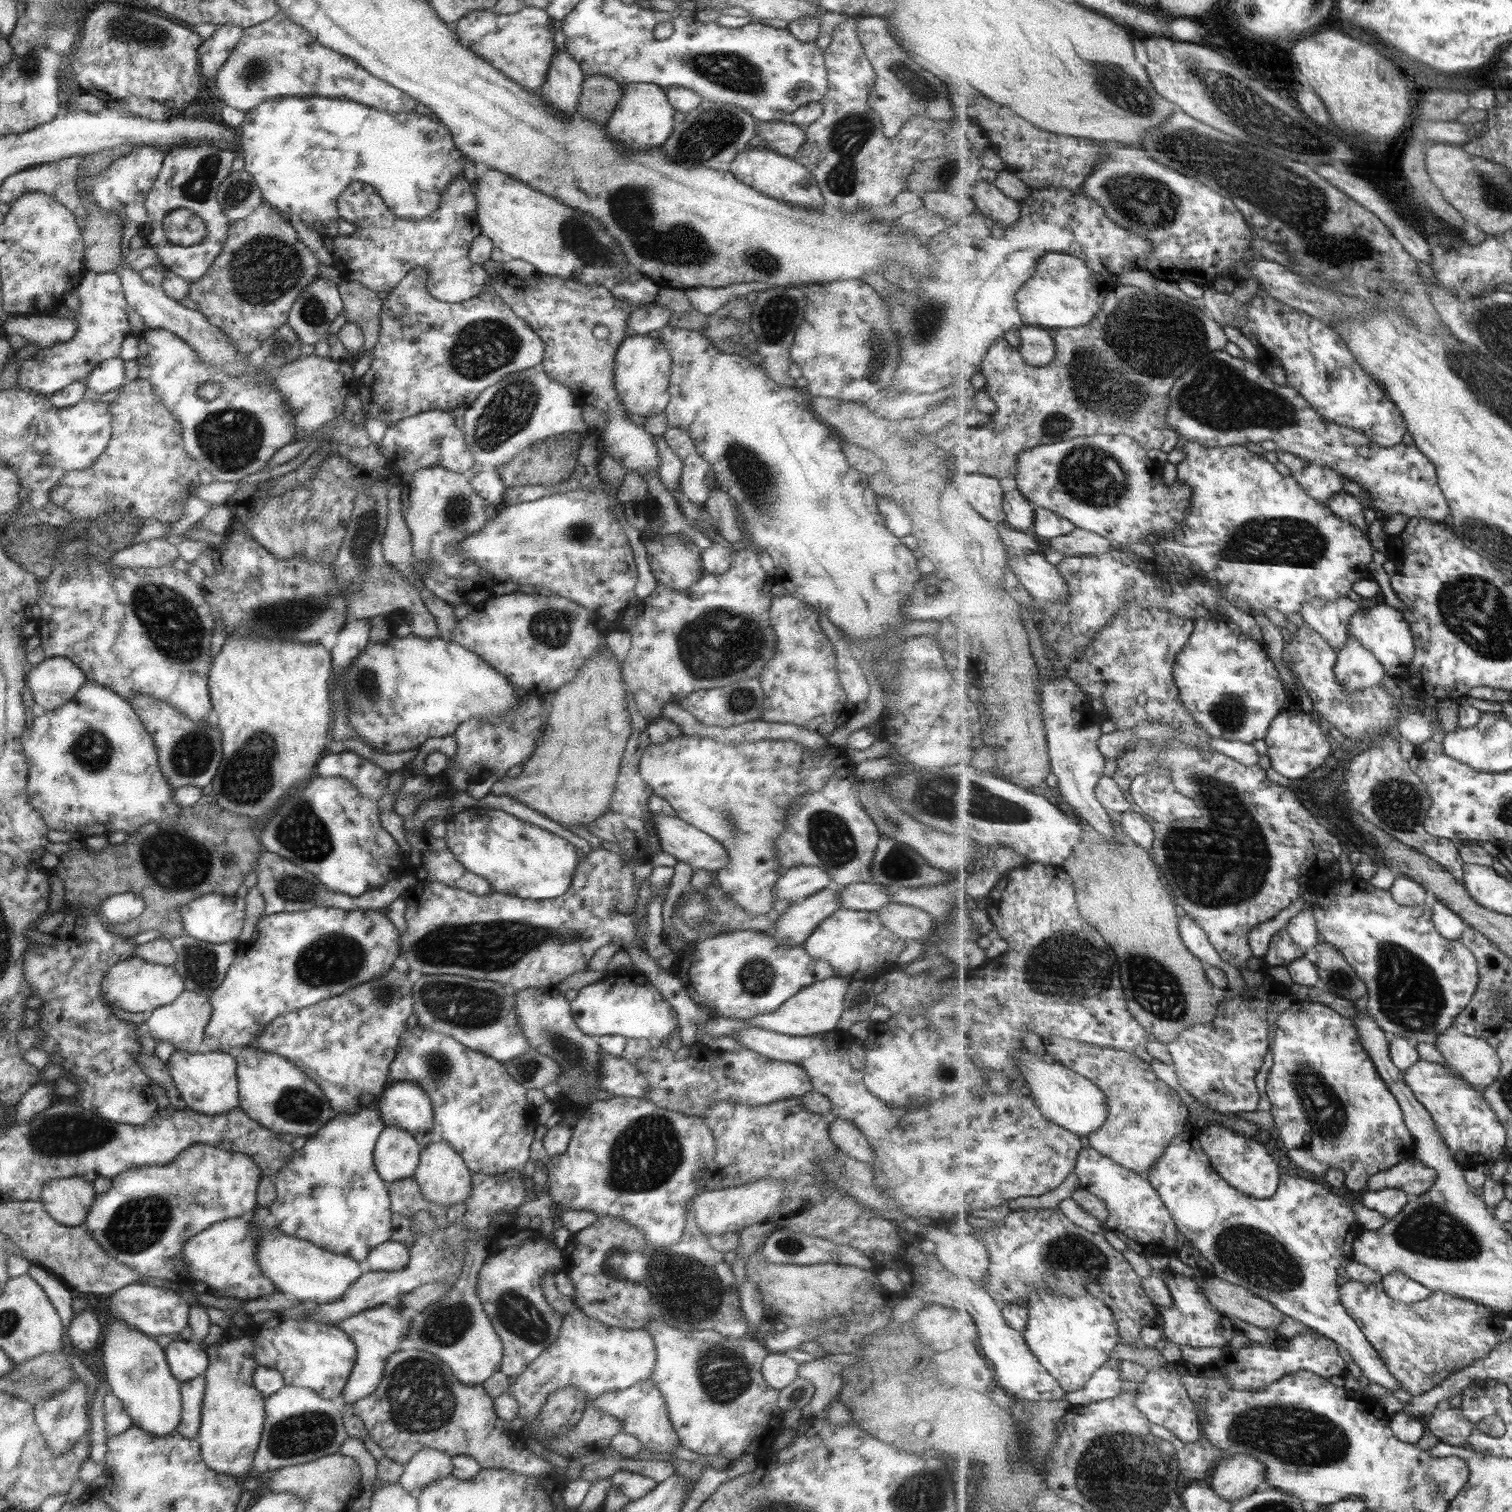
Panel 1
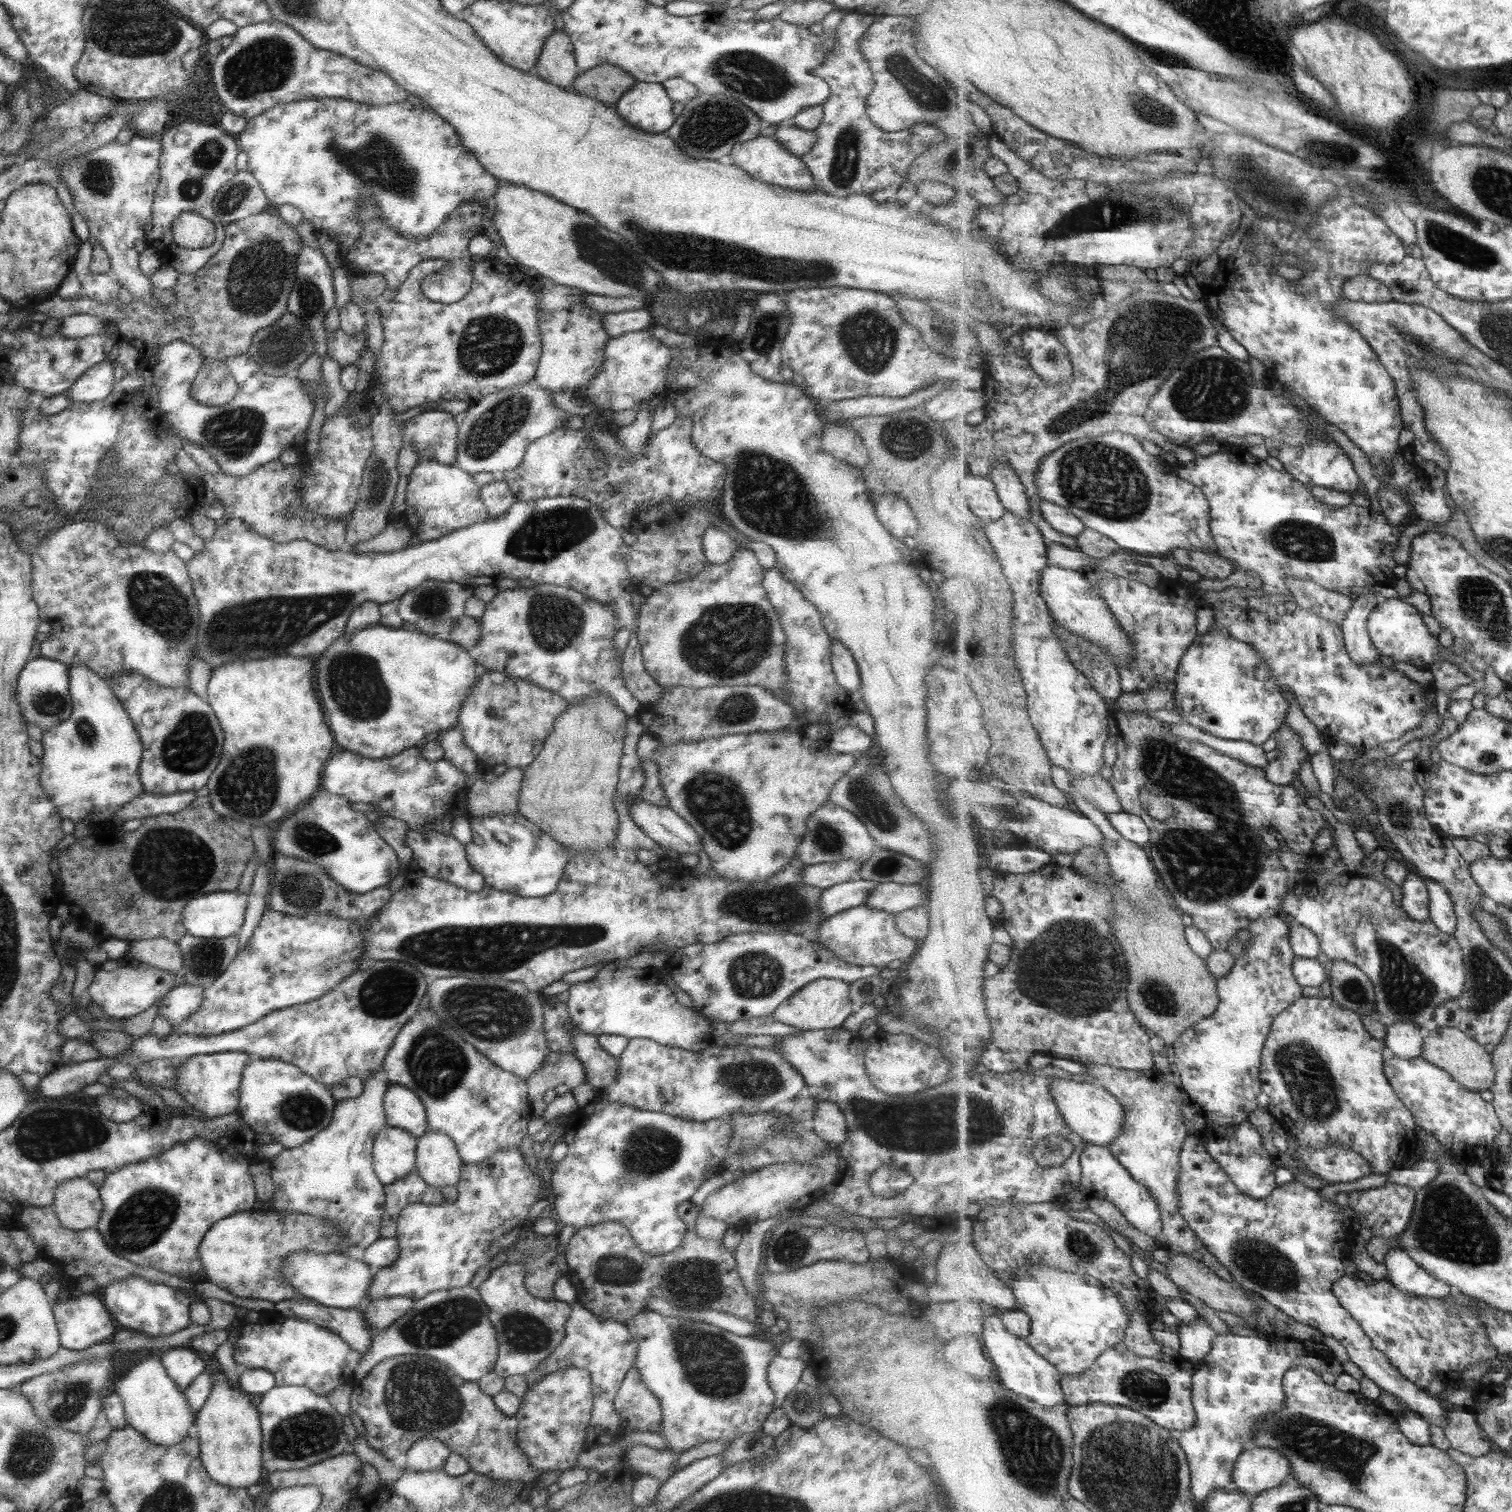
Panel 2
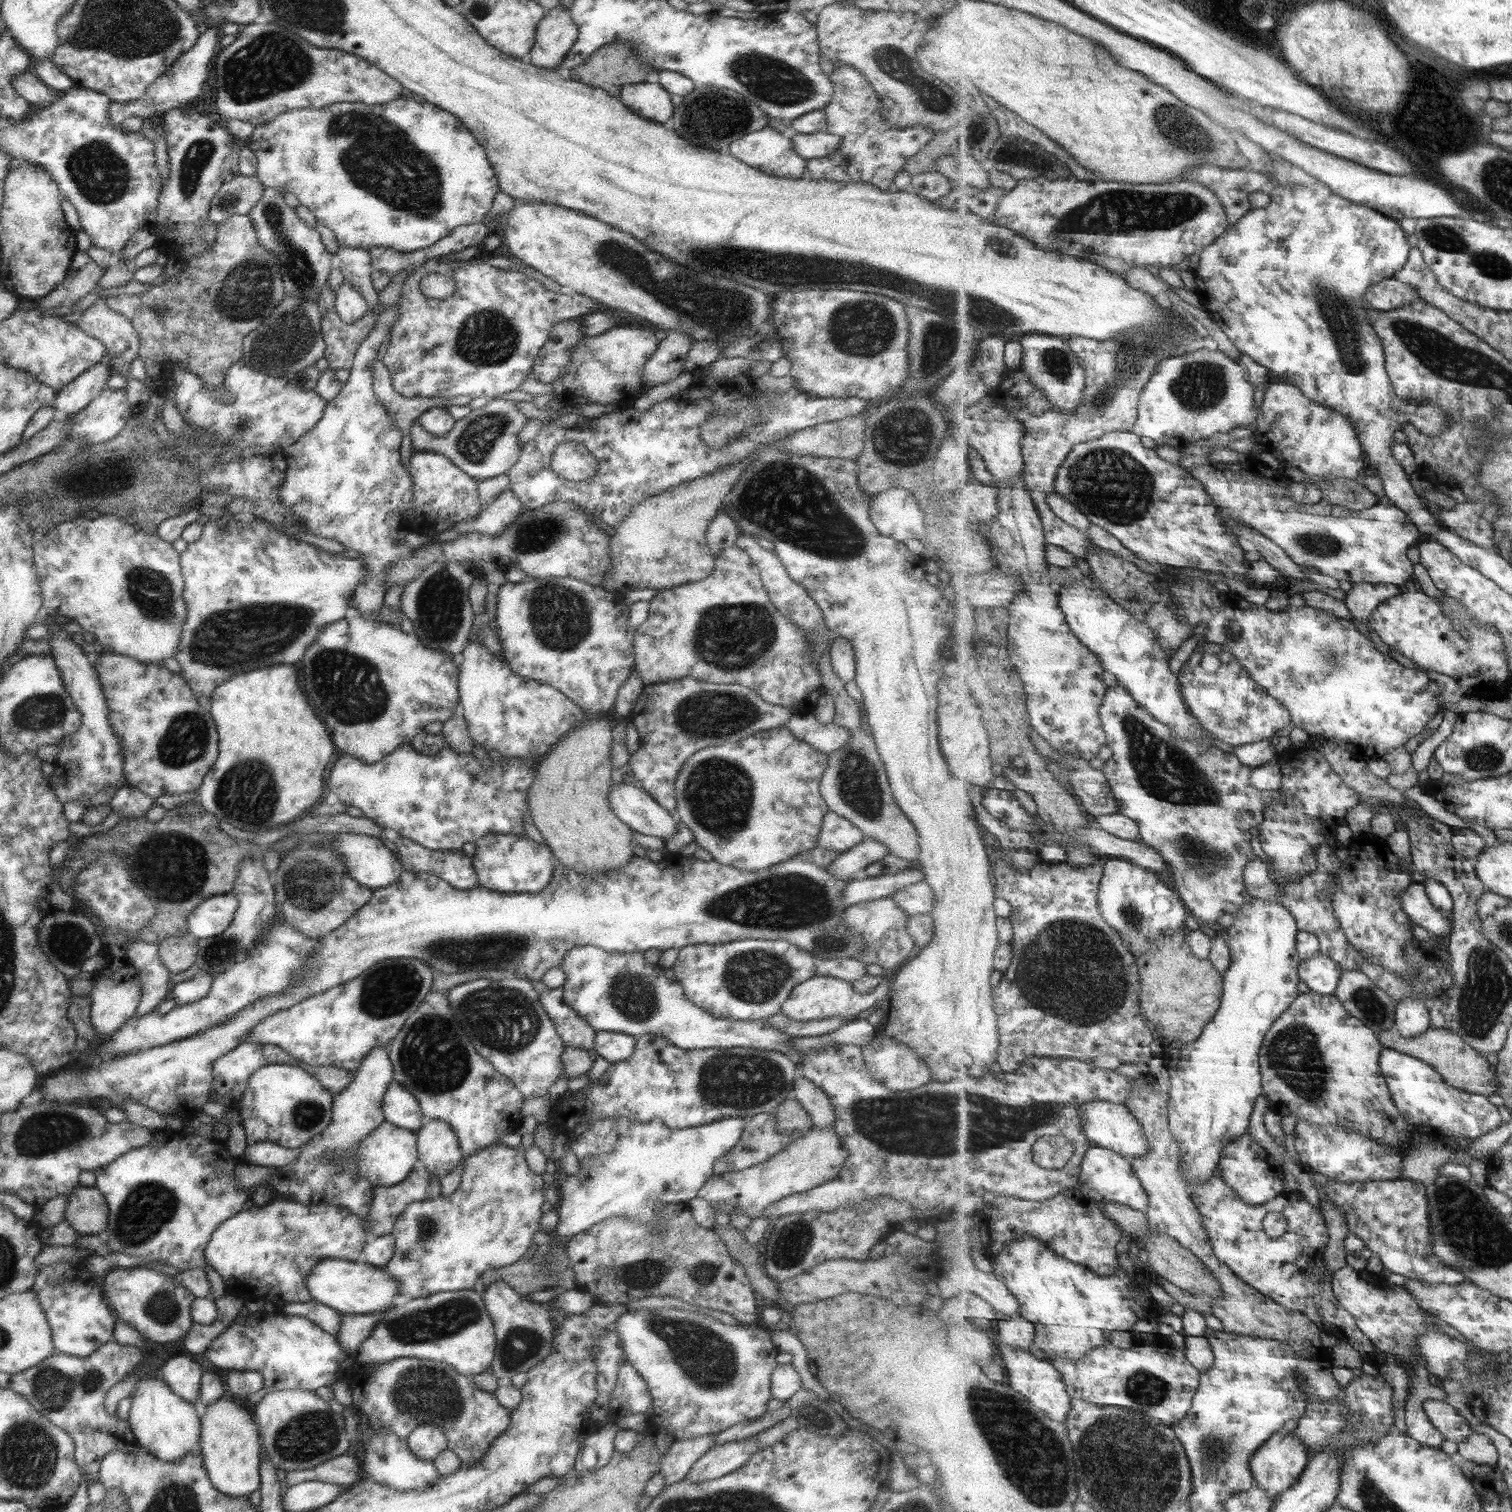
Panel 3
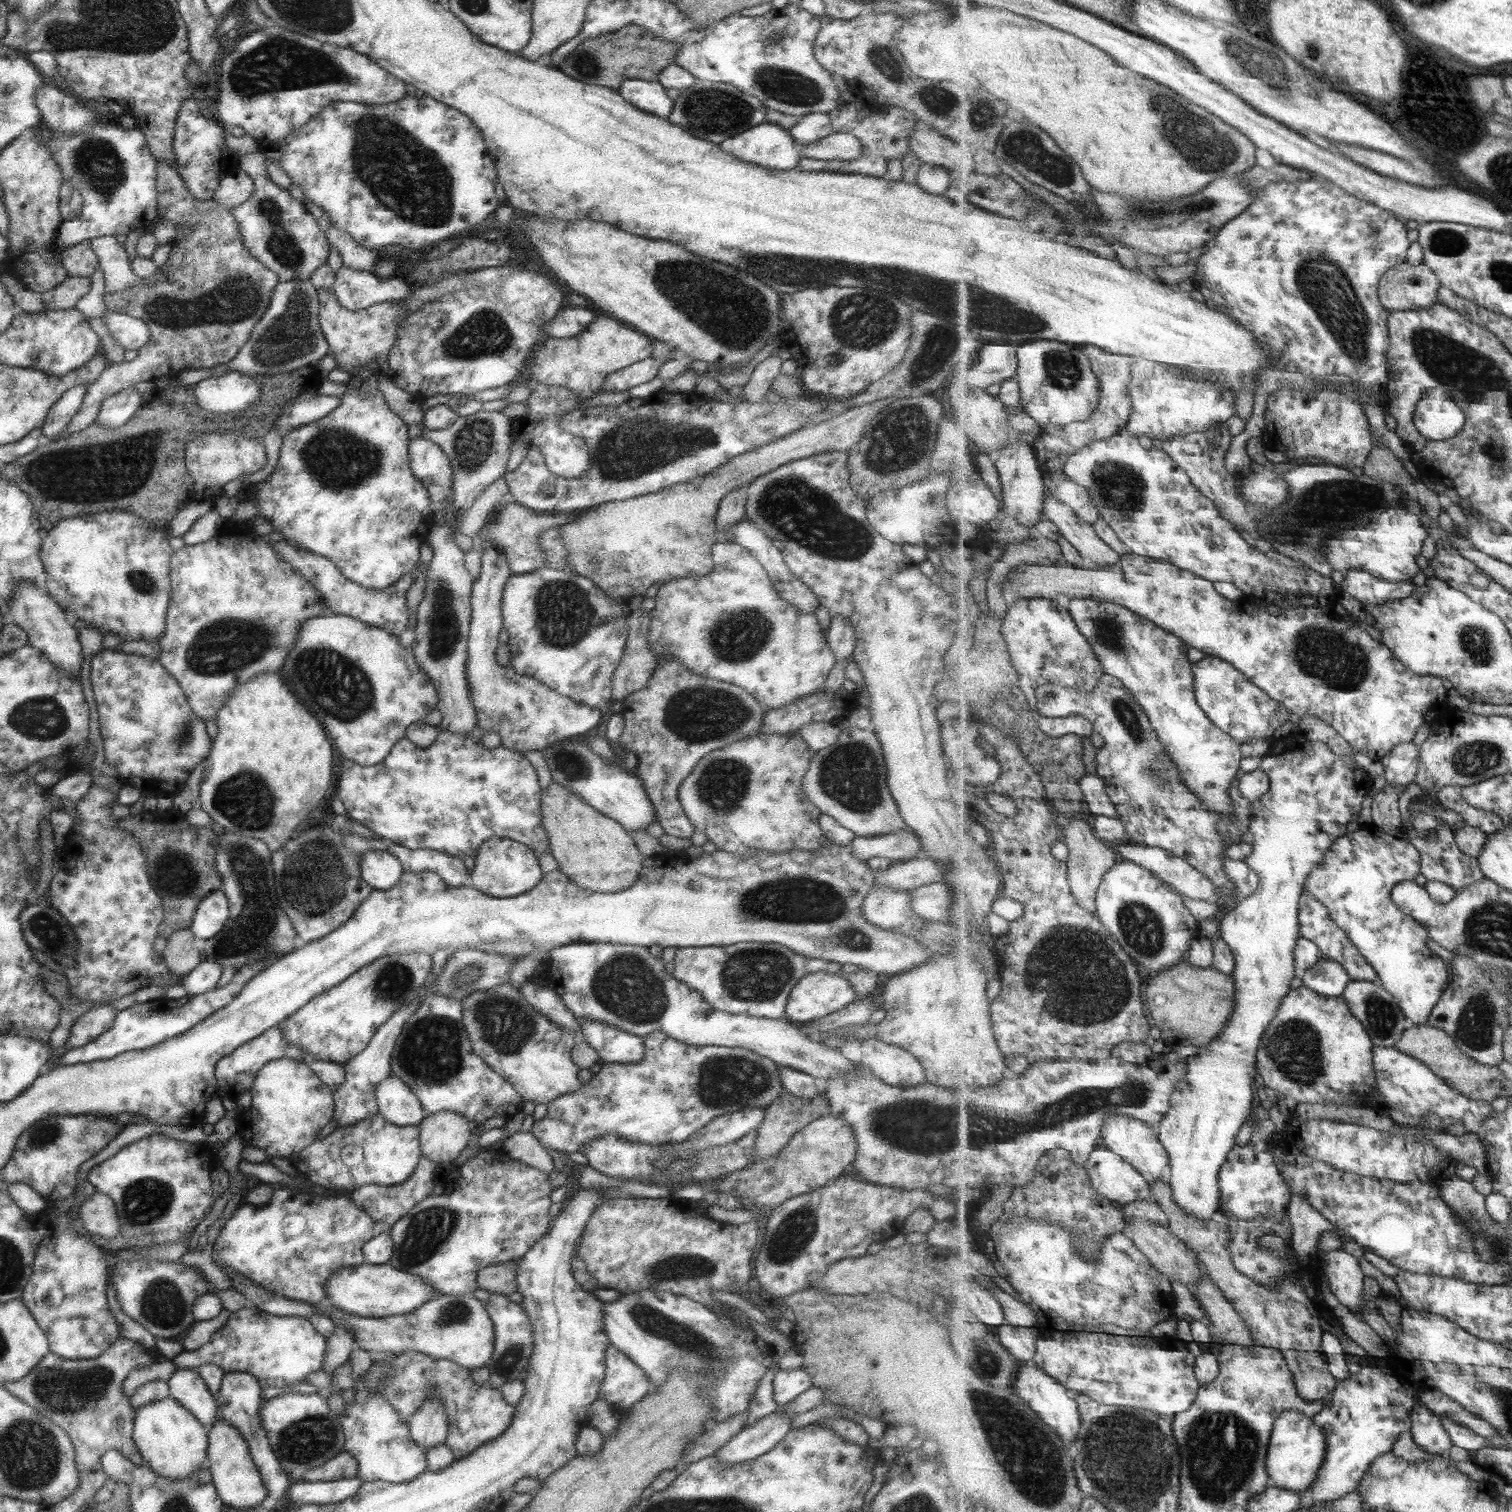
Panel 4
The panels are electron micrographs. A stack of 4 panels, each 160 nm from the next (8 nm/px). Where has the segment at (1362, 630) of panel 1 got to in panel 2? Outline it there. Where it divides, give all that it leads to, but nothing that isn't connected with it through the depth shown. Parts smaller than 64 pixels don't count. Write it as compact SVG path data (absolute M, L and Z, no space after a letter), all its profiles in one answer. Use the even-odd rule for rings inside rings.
M1395 596L1393 599L1384 598L1368 618L1368 630L1375 648L1394 662L1407 662L1421 669L1429 668L1433 662L1441 660L1439 640L1429 632L1423 622L1423 615L1417 608L1407 604Z

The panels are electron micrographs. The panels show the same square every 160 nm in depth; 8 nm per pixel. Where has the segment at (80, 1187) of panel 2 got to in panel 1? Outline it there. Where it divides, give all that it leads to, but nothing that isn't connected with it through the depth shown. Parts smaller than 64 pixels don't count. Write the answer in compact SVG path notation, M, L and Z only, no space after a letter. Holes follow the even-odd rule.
M79 1177L45 1182L39 1194L45 1212L63 1226L80 1225L94 1196L91 1184Z

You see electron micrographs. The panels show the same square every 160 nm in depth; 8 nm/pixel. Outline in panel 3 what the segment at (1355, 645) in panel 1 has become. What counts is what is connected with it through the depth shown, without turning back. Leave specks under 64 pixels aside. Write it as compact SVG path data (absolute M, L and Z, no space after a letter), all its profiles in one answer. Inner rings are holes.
M1355 583L1346 593L1344 603L1354 620L1367 623L1380 605L1399 594L1403 593L1396 585Z

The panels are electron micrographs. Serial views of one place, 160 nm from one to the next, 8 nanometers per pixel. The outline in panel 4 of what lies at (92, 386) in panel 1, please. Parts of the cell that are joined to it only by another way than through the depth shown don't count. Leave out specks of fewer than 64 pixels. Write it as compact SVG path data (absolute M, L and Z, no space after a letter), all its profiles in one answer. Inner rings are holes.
M79 385L68 388L61 396L58 396L58 399L51 405L41 423L40 434L42 441L57 438L61 429L65 428L67 422L77 412L85 393L86 386Z

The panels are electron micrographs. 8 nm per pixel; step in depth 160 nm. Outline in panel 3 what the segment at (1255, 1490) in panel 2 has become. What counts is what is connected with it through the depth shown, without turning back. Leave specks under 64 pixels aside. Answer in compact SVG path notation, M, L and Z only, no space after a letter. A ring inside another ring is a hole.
M1296 1423L1278 1430L1269 1441L1257 1449L1250 1460L1251 1472L1254 1474L1256 1486L1267 1490L1270 1496L1276 1496L1290 1490L1302 1476L1311 1460L1311 1454L1307 1447L1294 1434L1294 1425Z

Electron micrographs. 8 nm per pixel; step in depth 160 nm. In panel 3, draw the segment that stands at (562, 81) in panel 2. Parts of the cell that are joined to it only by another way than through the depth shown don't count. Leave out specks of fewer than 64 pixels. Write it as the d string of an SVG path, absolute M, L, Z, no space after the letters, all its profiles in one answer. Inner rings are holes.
M560 3L547 11L535 27L533 46L526 57L533 66L557 69L575 42L577 29L569 10L558 8Z

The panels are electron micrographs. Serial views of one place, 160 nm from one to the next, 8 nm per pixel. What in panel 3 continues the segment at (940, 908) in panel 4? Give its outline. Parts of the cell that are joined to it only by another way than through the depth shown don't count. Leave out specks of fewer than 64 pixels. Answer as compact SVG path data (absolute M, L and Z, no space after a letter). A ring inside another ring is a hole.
M921 880L896 890L890 899L908 917L916 914L928 914L934 898L929 886Z

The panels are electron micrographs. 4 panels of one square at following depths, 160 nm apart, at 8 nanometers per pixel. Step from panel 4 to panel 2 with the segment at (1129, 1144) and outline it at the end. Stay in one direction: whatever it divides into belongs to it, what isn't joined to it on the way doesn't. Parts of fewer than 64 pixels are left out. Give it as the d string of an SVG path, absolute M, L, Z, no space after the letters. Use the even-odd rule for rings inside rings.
M1053 1078L1051 1095L1059 1106L1059 1111L1065 1123L1069 1125L1069 1129L1082 1136L1088 1143L1107 1146L1121 1134L1125 1124L1125 1106L1115 1095L1100 1087L1099 1084Z

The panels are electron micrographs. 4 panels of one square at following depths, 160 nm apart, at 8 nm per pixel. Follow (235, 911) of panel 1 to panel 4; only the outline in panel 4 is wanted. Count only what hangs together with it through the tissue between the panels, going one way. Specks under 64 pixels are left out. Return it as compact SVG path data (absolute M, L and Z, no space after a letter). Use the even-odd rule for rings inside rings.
M218 889L199 901L188 929L197 942L215 936L228 917L226 896Z

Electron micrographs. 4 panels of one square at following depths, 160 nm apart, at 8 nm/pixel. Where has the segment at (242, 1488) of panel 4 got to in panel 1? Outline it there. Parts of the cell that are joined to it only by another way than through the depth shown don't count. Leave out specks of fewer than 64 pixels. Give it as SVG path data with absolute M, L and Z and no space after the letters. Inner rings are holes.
M227 1332L221 1340L205 1346L208 1358L207 1368L203 1371L204 1391L200 1402L200 1423L195 1436L200 1448L203 1464L219 1474L241 1476L246 1478L252 1467L252 1458L257 1448L264 1421L264 1399L252 1385L253 1371L258 1367L254 1359L254 1346L250 1334L243 1333L236 1339L231 1339Z

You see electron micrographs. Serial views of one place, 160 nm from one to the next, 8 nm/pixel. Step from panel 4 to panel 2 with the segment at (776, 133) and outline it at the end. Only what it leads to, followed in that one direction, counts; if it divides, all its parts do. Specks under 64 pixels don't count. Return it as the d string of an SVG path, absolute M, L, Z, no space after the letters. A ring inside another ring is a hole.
M759 137L747 139L743 144L737 144L731 149L731 162L739 169L745 171L751 178L766 182L771 186L786 188L787 190L798 190L799 192L815 191L814 180L811 173L807 171L805 164L799 157L785 151L773 137Z

